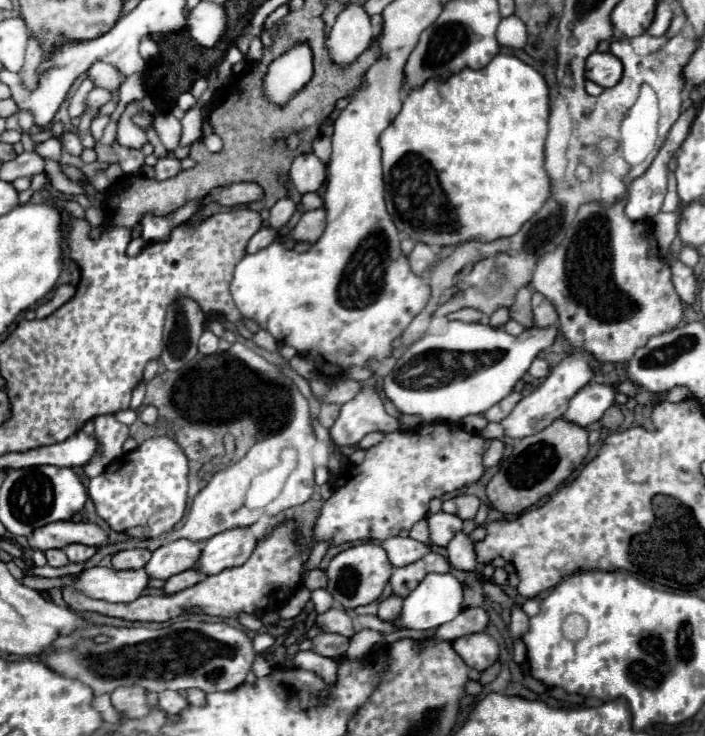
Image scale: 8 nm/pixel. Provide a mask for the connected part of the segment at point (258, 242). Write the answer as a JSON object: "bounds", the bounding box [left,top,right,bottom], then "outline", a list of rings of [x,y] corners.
{"bounds":[247,226,279,254],"outline":[[[265,226],[265,228],[261,228],[261,230],[249,240],[249,244],[247,244],[247,252],[253,254],[253,252],[257,252],[257,250],[269,246],[275,238],[279,238],[279,232],[273,230],[271,226]]]}

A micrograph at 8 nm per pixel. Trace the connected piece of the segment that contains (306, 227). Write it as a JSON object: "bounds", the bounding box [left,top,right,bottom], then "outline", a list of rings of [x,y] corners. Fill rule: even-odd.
{"bounds":[289,208,327,244],"outline":[[[325,208],[303,212],[289,236],[297,242],[311,242],[311,244],[317,242],[325,230],[325,216],[327,216]]]}

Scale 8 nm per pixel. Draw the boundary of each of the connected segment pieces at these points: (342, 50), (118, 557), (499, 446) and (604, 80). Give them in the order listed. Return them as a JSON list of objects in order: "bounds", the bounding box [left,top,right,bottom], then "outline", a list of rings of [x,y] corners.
[{"bounds":[327,4,373,64],"outline":[[[349,4],[339,16],[327,36],[327,52],[333,64],[353,64],[373,42],[373,28],[369,16],[361,6]]]},{"bounds":[113,550,151,570],"outline":[[[123,550],[113,556],[113,568],[115,570],[137,570],[143,568],[151,558],[149,550]]]},{"bounds":[483,440,503,468],"outline":[[[493,440],[491,446],[485,450],[483,454],[483,466],[485,468],[493,468],[503,456],[503,442],[501,440]]]},{"bounds":[585,52,623,88],"outline":[[[593,52],[585,64],[585,78],[601,88],[615,86],[623,74],[621,62],[611,52]]]}]

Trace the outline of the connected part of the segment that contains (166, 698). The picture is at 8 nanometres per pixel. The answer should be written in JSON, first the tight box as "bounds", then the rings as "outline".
{"bounds":[159,690,187,716],"outline":[[[165,690],[165,692],[159,694],[159,708],[161,708],[163,712],[167,712],[169,716],[177,716],[185,706],[187,706],[187,700],[185,700],[185,696],[179,694],[179,692],[169,692],[169,690]]]}

